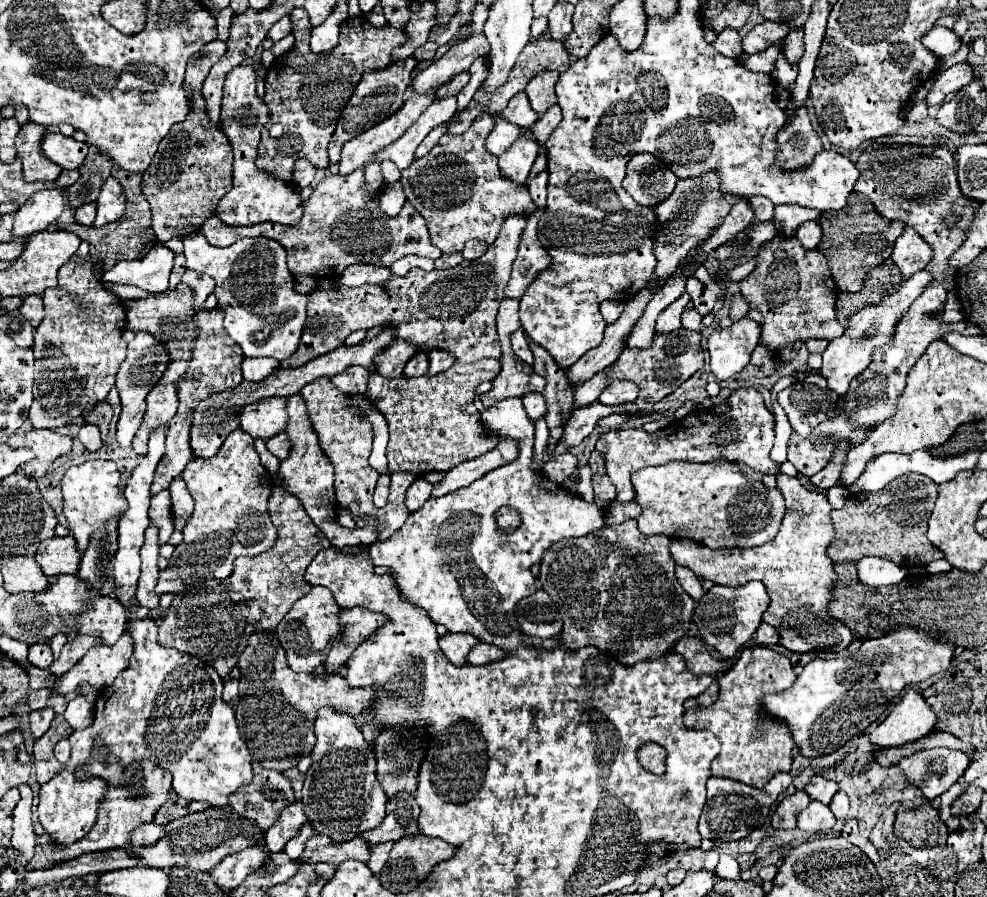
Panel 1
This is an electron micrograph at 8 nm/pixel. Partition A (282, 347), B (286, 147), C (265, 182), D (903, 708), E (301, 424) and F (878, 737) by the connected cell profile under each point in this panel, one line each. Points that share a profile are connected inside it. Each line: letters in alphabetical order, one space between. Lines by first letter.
A
B
C
D F
E

